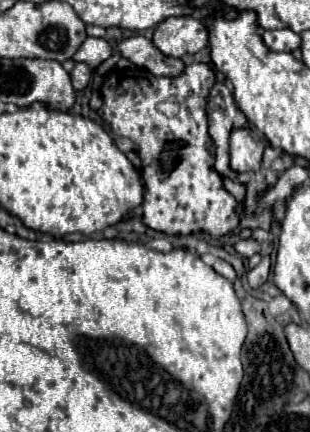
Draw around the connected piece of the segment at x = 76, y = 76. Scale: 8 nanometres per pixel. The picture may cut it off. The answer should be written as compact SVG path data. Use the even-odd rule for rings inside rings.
M77 63L75 69L71 71L71 81L73 81L73 87L79 91L79 89L85 89L87 83L91 79L91 69L85 65L85 63Z

